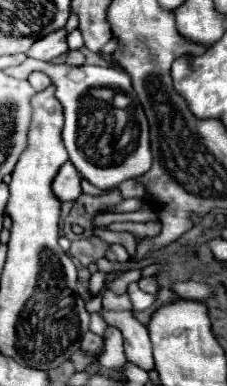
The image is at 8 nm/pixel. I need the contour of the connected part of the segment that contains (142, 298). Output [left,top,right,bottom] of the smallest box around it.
[127,282,154,310]

